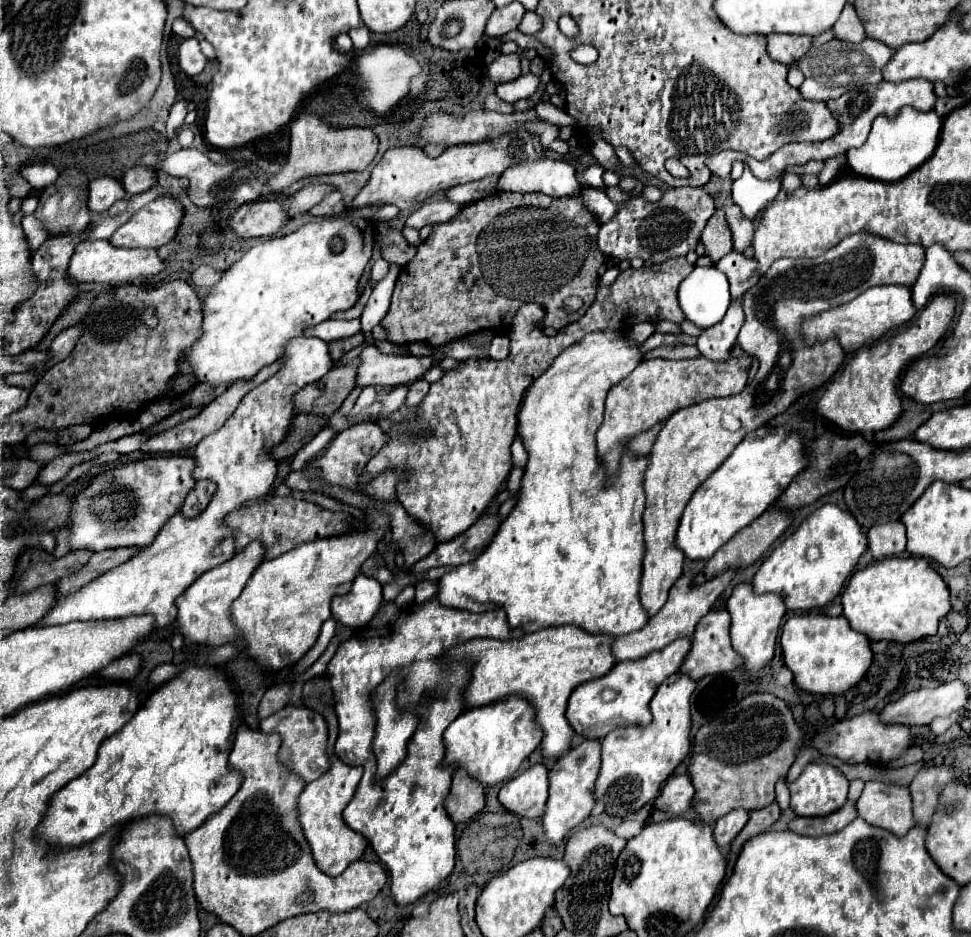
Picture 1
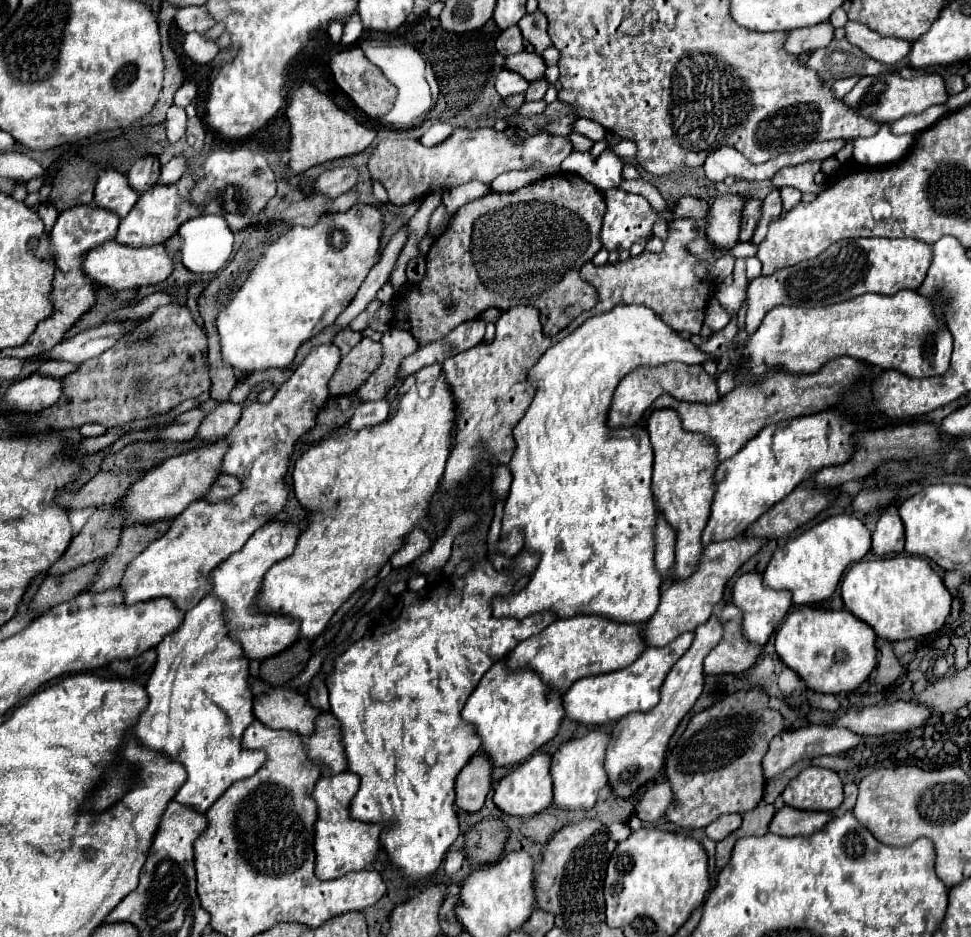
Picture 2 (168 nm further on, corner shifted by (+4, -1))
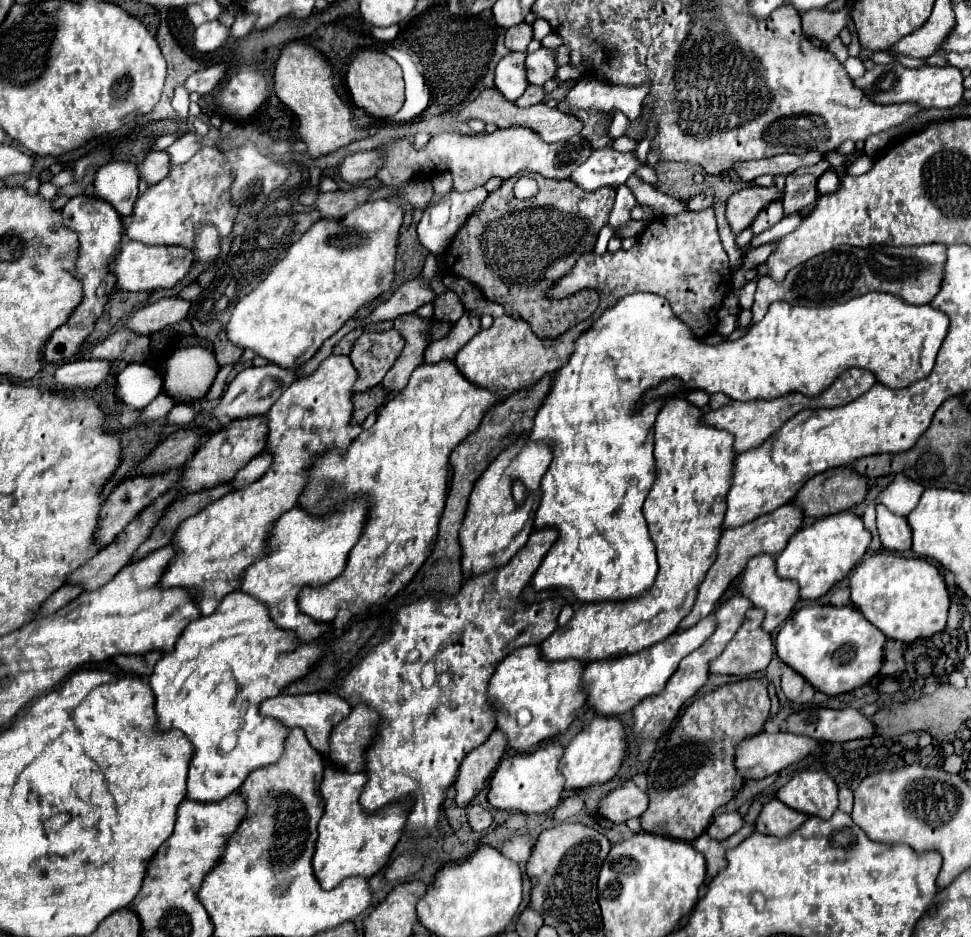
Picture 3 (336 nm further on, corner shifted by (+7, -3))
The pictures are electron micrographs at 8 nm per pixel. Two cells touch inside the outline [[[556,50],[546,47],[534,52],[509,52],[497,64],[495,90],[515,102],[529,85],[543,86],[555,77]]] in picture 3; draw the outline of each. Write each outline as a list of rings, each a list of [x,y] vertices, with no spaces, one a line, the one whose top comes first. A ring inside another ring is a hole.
[[[546,47],[538,48],[534,52],[527,52],[525,58],[526,79],[528,85],[543,86],[555,77],[557,64],[556,50]]]
[[[509,52],[497,64],[495,90],[506,100],[515,102],[528,87],[525,58],[527,52]]]

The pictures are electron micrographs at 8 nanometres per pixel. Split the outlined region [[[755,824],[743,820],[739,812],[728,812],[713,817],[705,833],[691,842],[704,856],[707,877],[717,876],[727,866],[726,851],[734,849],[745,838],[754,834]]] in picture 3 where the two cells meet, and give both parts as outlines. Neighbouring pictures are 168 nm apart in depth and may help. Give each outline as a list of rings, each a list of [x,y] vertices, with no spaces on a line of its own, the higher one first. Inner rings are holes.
[[[728,812],[713,817],[705,831],[713,840],[725,840],[731,838],[735,832],[742,829],[743,815],[739,812]]]
[[[743,821],[742,829],[735,832],[731,838],[725,840],[713,840],[708,834],[702,833],[699,838],[691,842],[692,847],[704,856],[706,861],[707,877],[717,876],[727,866],[726,851],[734,849],[745,838],[754,834],[755,824]]]

